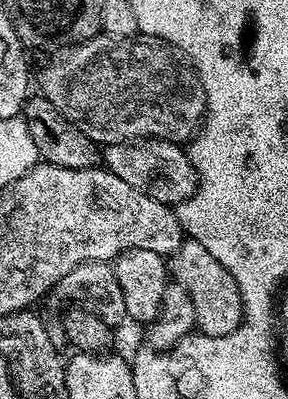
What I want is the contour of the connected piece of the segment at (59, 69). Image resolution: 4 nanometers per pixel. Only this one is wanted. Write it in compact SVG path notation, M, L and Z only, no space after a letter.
M98 35L89 41L84 41L82 45L66 48L60 55L54 56L57 58L50 65L42 67L40 92L64 117L71 119L71 123L75 123L75 127L79 127L79 131L83 131L83 135L87 135L101 147L137 143L142 139L169 141L173 145L179 146L184 146L186 143L192 141L197 136L205 120L205 92L201 86L200 79L197 77L197 70L193 68L193 64L189 61L188 57L180 49L167 44L166 41L158 41L156 39L122 40L120 42L121 53L117 53L117 45L118 42L114 38Z

